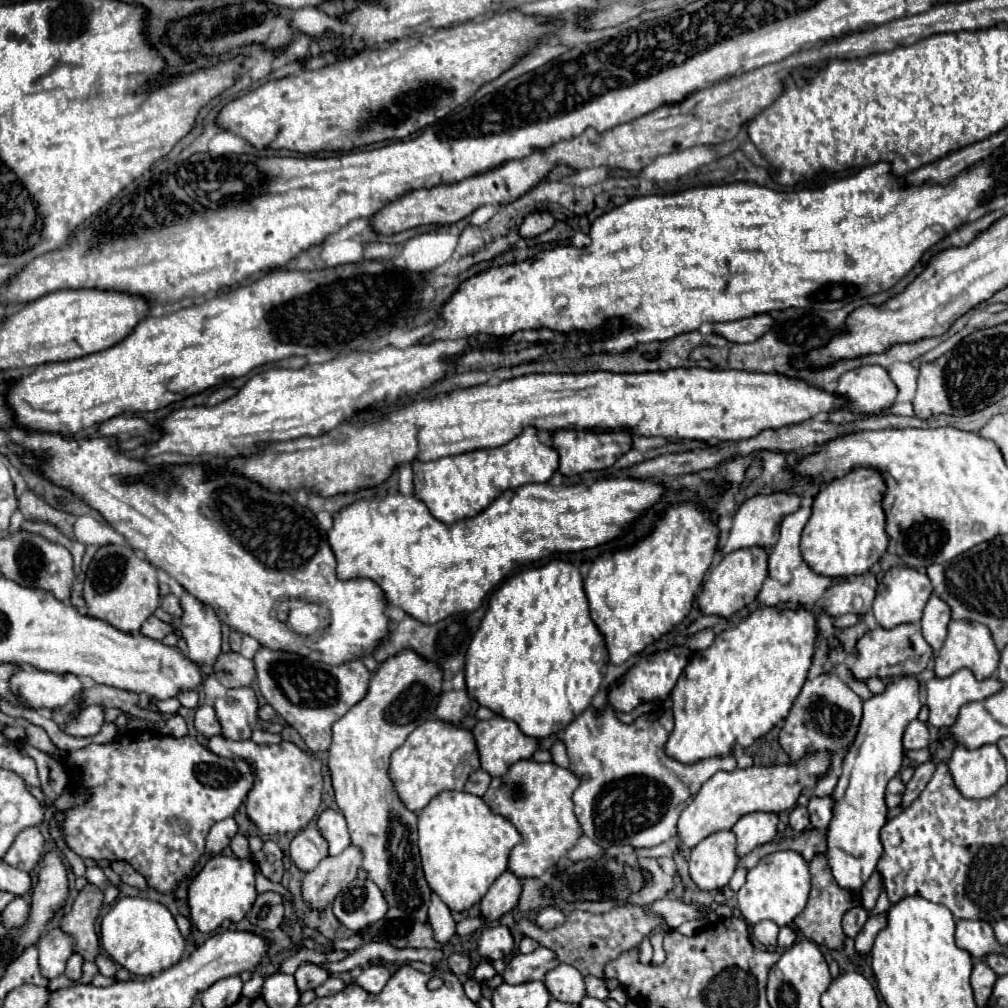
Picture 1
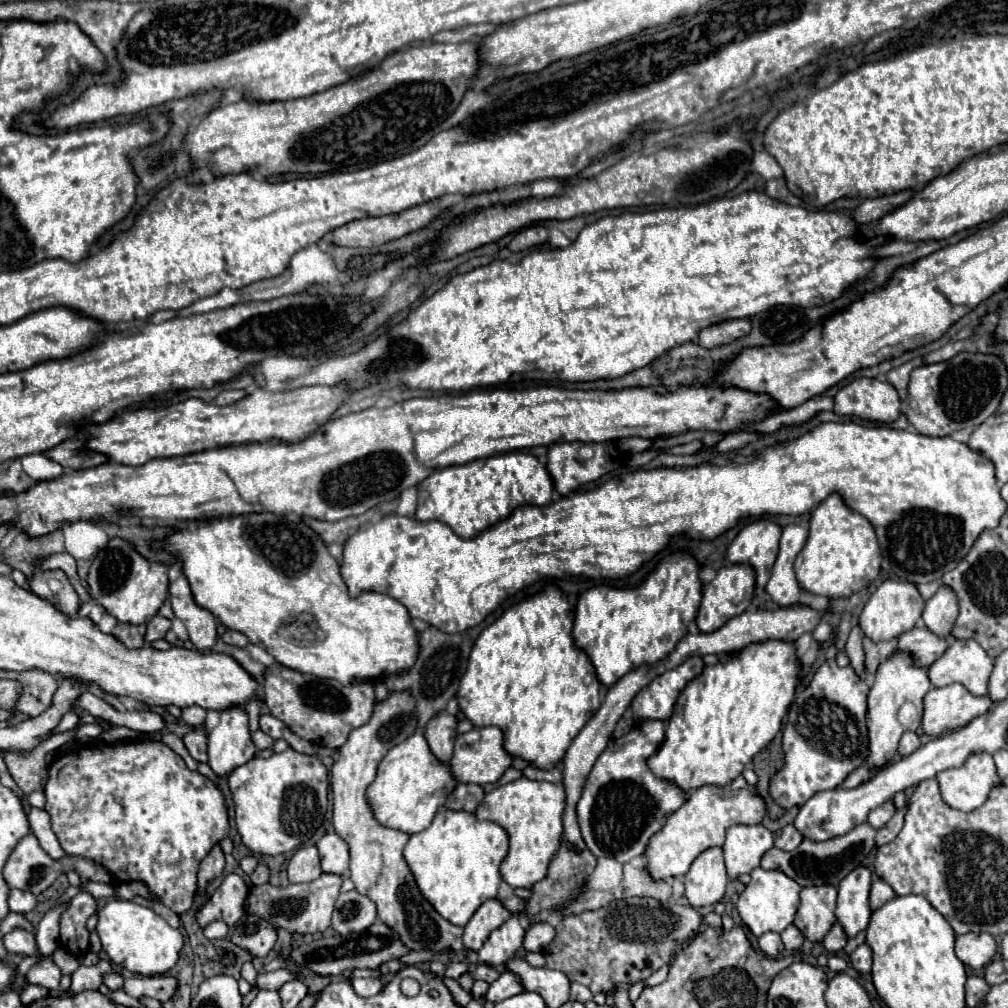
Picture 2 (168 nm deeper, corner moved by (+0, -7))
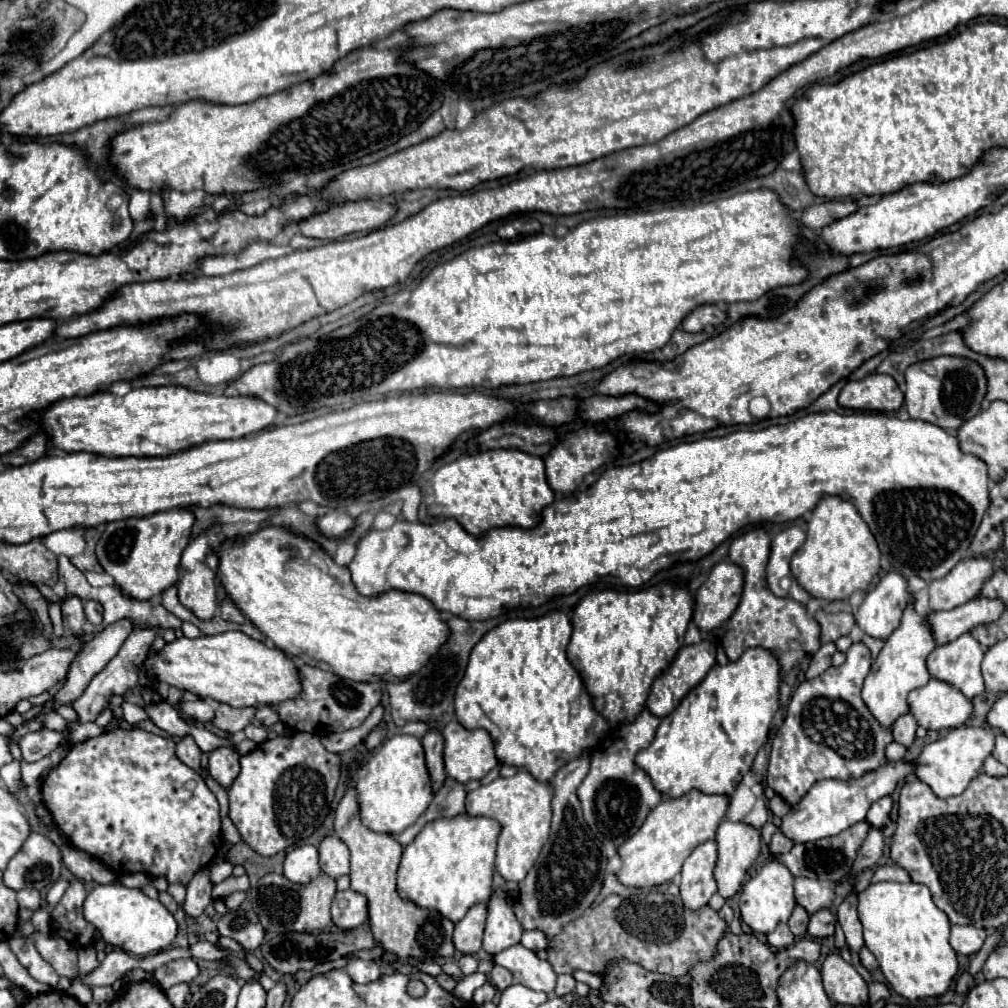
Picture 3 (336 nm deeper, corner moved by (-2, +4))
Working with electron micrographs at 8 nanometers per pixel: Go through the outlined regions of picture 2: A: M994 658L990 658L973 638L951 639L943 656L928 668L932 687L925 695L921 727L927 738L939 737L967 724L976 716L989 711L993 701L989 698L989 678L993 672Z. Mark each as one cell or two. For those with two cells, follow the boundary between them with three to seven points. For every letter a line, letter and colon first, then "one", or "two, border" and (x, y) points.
A: two, border (932, 687), (958, 682), (975, 695), (987, 695)

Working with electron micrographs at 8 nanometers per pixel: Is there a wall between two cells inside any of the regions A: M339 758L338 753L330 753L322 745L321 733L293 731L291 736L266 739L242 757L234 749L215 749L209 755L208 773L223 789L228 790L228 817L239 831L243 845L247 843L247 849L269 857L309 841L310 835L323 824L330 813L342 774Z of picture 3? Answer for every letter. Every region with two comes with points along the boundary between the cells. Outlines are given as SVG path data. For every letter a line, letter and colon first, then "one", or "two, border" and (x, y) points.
A: two, border (240, 757), (239, 771), (228, 790)

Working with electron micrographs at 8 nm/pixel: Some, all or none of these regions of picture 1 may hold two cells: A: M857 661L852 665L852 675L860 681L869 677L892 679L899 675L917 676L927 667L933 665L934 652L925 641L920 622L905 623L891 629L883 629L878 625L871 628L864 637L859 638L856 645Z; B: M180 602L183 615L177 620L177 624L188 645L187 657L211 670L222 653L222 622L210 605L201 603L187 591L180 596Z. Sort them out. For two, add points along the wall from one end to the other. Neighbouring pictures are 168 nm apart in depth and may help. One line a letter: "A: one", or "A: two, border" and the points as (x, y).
A: one
B: one

